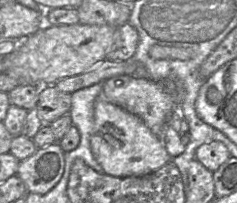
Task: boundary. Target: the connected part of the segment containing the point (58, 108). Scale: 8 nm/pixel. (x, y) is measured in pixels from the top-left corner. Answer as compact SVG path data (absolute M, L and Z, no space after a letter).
M55 85L40 88L37 112L43 124L50 125L63 115L69 114L71 94L62 92Z

